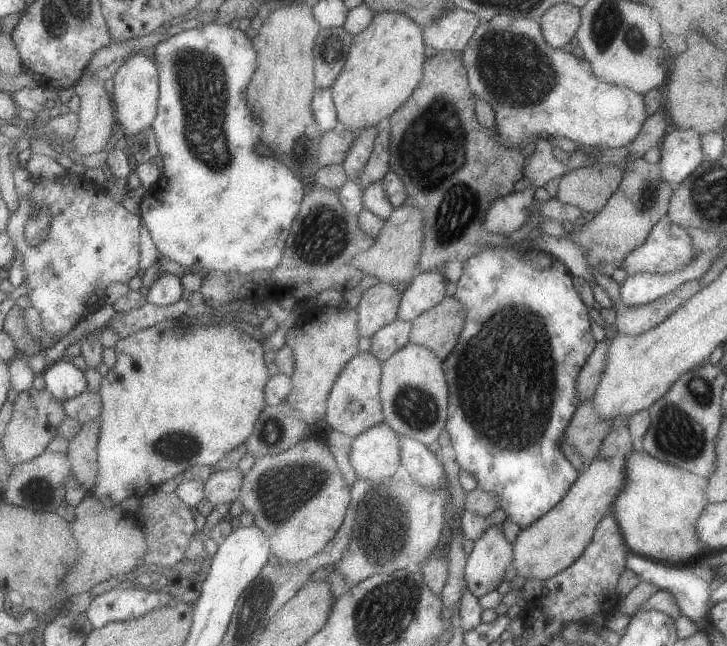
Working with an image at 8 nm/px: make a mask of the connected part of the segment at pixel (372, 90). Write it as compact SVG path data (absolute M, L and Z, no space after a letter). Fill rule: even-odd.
M401 12L378 13L374 20L368 30L356 35L345 71L333 86L339 119L353 131L383 127L412 98L423 79L424 27Z

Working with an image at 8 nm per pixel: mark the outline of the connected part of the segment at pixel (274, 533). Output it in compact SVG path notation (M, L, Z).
M308 436L286 452L274 456L257 458L256 466L245 475L244 492L241 501L244 508L254 512L256 525L270 535L273 543L273 554L282 563L299 563L314 558L326 550L326 547L337 538L349 515L352 502L352 488L338 466L334 452L318 436Z

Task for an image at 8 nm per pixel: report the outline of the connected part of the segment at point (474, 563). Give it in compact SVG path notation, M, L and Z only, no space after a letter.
M491 526L474 541L464 568L468 589L476 598L499 588L512 575L513 545L504 537L502 526Z

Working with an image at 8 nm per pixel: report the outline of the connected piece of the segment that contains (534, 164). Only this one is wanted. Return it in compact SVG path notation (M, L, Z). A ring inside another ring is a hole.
M539 140L535 145L534 154L526 158L522 170L524 179L530 182L534 190L537 190L554 178L563 177L569 170L566 168L566 163L560 162L554 156L549 141Z

